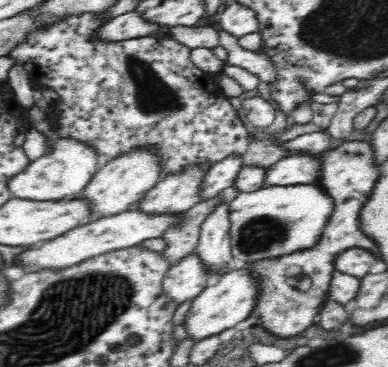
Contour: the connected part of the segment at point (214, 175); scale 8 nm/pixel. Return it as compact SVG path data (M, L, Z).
M230 152L209 168L209 173L203 182L203 197L212 199L214 194L226 190L228 186L236 184L240 171L246 166L242 152Z

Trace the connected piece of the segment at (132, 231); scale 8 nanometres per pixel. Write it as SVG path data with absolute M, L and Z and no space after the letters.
M141 208L125 210L124 212L102 216L85 227L66 232L65 235L58 236L57 239L49 240L38 247L31 248L31 250L22 253L18 260L27 270L50 266L66 268L70 264L78 264L82 260L106 254L108 251L130 248L137 244L143 244L146 240L165 238L165 234L170 231L181 231L188 219L189 212L187 210L180 210L180 212L148 212Z

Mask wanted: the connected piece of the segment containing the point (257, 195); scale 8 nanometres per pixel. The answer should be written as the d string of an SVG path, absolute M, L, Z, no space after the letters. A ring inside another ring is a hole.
M320 182L308 184L272 184L259 189L251 189L250 192L242 191L231 200L231 241L233 255L248 263L257 263L268 259L282 259L302 251L313 250L324 238L336 212L337 203Z

